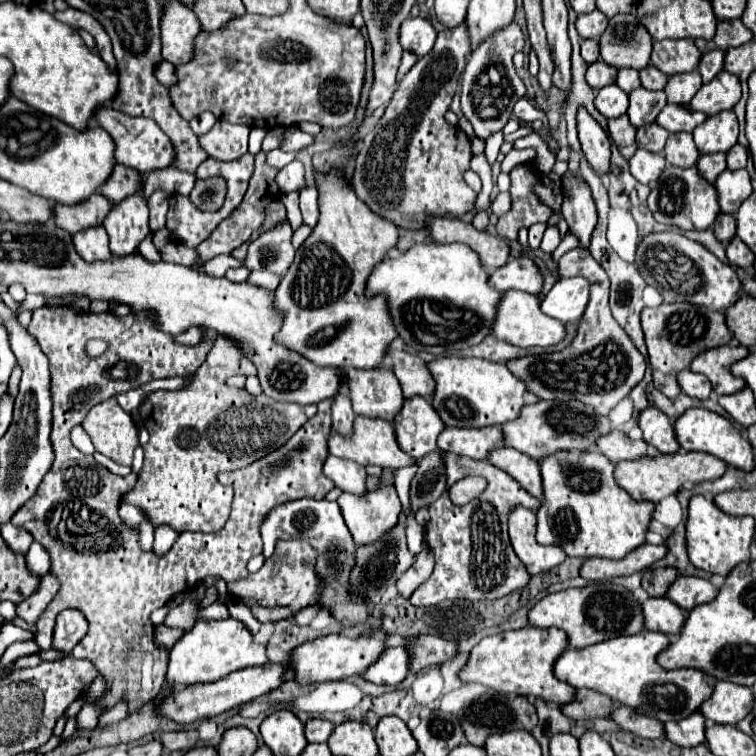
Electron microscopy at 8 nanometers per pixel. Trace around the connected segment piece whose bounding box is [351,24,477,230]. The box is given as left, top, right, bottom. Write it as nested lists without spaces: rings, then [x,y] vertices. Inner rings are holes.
[[[467,26],[441,30],[429,54],[401,78],[383,118],[377,122],[375,136],[383,146],[373,146],[373,130],[357,142],[353,188],[355,194],[377,214],[403,228],[423,228],[427,216],[463,216],[475,208],[477,192],[471,190],[463,174],[471,162],[471,142],[467,134],[445,122],[457,78],[469,54]]]

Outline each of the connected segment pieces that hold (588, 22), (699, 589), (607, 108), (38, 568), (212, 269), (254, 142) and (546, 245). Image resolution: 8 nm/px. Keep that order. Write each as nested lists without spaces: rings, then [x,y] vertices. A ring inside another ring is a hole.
[[[593,10],[591,14],[583,14],[577,18],[577,32],[581,38],[597,40],[607,30],[607,24],[609,20],[599,10]]]
[[[681,574],[665,594],[665,598],[669,598],[687,612],[697,604],[711,602],[715,596],[717,596],[717,588],[709,580],[697,576],[681,576]]]
[[[611,84],[611,86],[605,86],[597,92],[595,106],[605,118],[619,118],[627,112],[629,98],[617,84]]]
[[[37,542],[31,544],[29,552],[25,554],[25,562],[27,562],[27,568],[31,572],[35,572],[37,576],[43,576],[43,574],[49,572],[49,554]]]
[[[219,254],[219,256],[211,258],[211,260],[207,260],[201,268],[203,268],[203,272],[207,272],[211,276],[225,276],[225,270],[235,268],[235,266],[241,266],[241,262],[235,260],[229,254]]]
[[[252,127],[249,135],[249,152],[251,154],[257,154],[261,150],[261,145],[267,132],[268,130],[265,130],[265,128]]]
[[[551,226],[551,228],[545,230],[545,236],[541,240],[541,250],[547,252],[547,254],[551,254],[559,246],[559,242],[561,242],[559,230],[557,230],[557,226]]]

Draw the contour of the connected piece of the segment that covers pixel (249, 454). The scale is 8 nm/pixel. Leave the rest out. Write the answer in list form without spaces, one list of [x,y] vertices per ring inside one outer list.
[[[219,334],[211,352],[207,354],[207,360],[195,372],[193,382],[185,390],[177,392],[157,390],[147,394],[147,398],[143,398],[143,402],[139,404],[139,414],[143,416],[145,428],[149,432],[149,444],[145,444],[145,462],[139,472],[137,484],[129,494],[125,494],[123,500],[139,506],[155,526],[167,522],[177,532],[183,530],[219,532],[229,518],[234,490],[232,487],[221,485],[217,480],[217,474],[225,470],[243,468],[267,456],[269,452],[283,446],[307,422],[307,416],[303,414],[303,408],[299,404],[281,404],[269,396],[267,398],[261,396],[259,402],[259,398],[251,396],[247,390],[227,386],[225,384],[227,376],[237,374],[253,376],[255,364],[245,354],[239,352],[239,342],[227,338],[225,334]]]

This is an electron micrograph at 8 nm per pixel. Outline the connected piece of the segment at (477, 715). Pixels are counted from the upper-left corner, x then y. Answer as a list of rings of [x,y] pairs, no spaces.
[[[485,694],[473,700],[461,714],[461,726],[465,736],[475,746],[485,746],[485,740],[491,734],[509,732],[509,730],[527,730],[531,732],[537,726],[537,714],[533,704],[527,702],[525,696],[507,696],[507,694]]]

